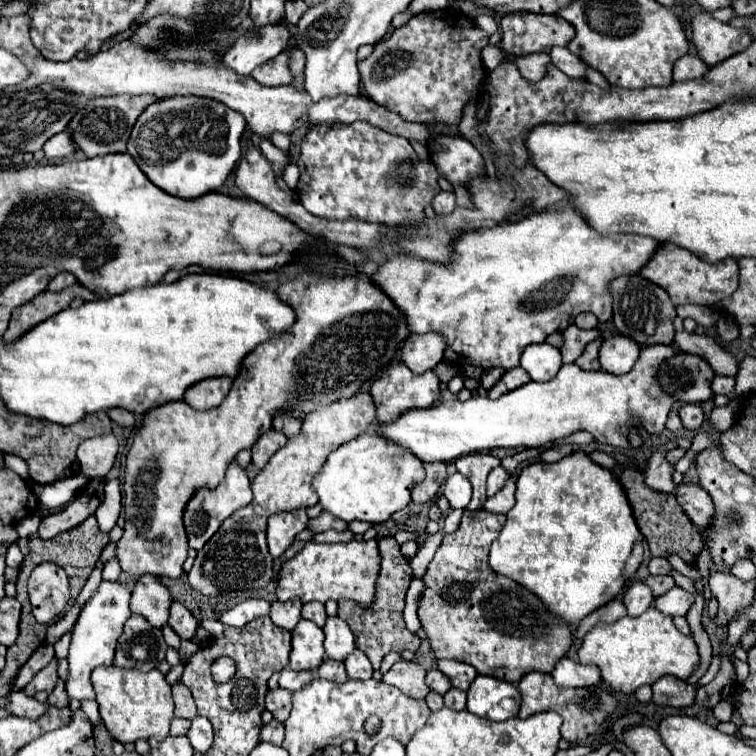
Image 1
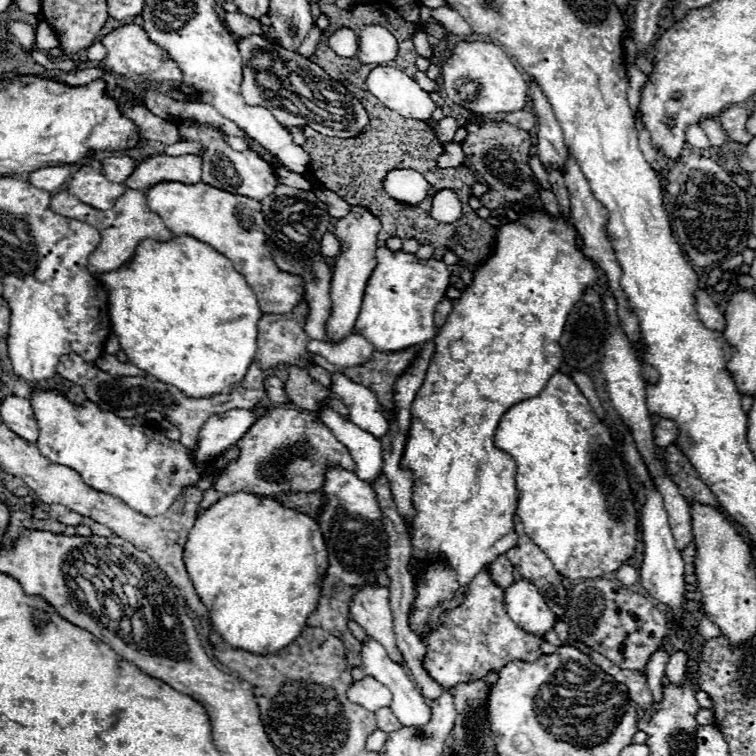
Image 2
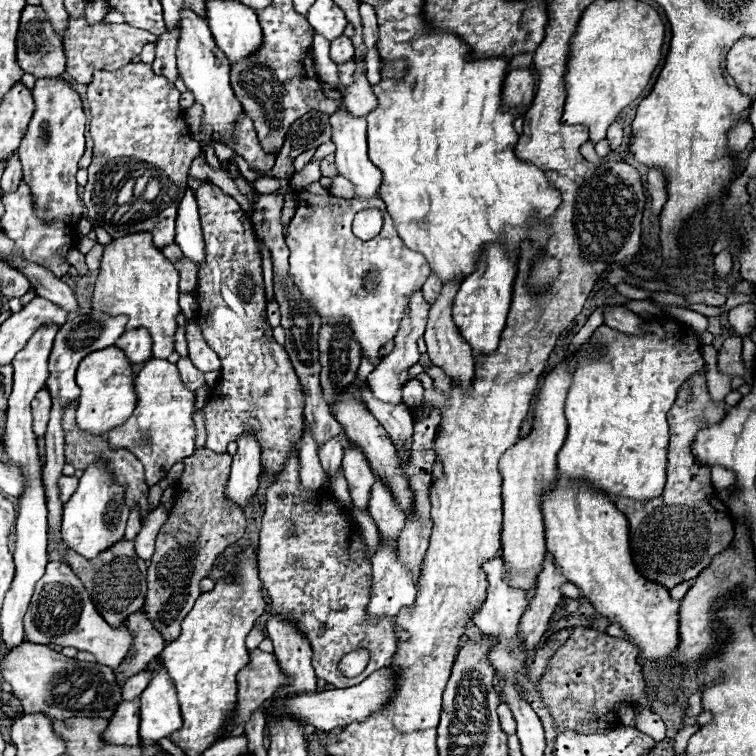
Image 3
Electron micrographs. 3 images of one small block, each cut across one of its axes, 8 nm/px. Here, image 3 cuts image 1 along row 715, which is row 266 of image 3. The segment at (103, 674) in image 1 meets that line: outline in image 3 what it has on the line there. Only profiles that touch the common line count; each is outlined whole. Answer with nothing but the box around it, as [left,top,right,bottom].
[92,232,180,358]

